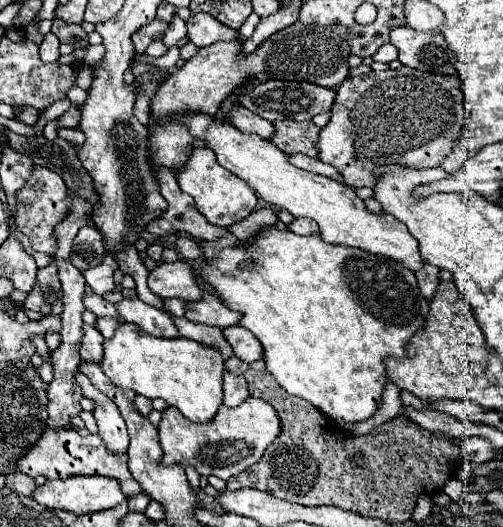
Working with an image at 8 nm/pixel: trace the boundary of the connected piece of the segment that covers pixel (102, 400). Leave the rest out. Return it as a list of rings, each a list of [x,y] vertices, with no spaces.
[[[77,372],[75,382],[81,386],[83,396],[95,402],[93,416],[99,426],[99,436],[103,438],[107,450],[127,452],[129,434],[127,434],[127,426],[123,422],[123,416],[119,414],[119,408],[105,394],[101,394],[97,388],[93,388],[93,384],[89,382],[89,378],[85,374]]]

